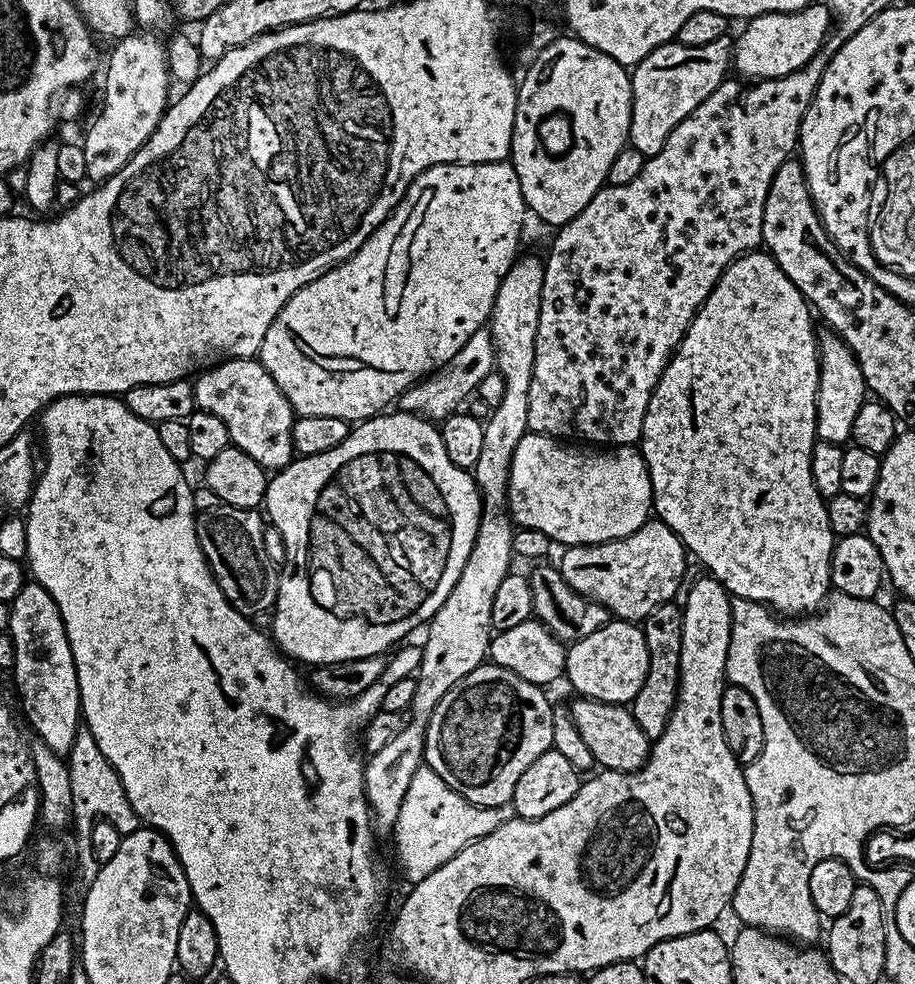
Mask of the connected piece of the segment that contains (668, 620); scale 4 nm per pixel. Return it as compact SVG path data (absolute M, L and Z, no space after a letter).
M669 602L658 606L642 621L646 646L648 647L648 669L646 682L642 682L642 690L632 699L630 711L634 722L646 734L648 741L657 740L664 732L664 727L672 707L676 705L676 685L680 683L680 635L682 634L682 608L679 603Z

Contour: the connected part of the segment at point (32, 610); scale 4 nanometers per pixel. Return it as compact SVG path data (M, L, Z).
M33 580L27 581L10 601L9 612L8 633L15 648L12 675L26 718L45 747L59 756L67 755L82 713L76 663L61 612L48 591Z

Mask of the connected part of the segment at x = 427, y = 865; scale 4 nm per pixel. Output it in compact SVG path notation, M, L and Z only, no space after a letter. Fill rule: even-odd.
M421 766L410 778L410 788L402 802L398 822L394 829L396 836L396 856L400 859L400 868L408 882L415 882L434 874L454 854L474 843L478 838L498 830L508 820L513 819L514 809L511 803L497 808L483 808L472 804L462 794L455 792L434 770Z

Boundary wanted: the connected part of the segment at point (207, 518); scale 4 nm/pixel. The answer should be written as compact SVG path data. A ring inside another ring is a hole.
M219 504L210 510L199 513L196 517L196 533L198 542L202 546L202 554L212 571L212 577L218 582L222 594L226 594L228 601L249 618L256 618L259 612L267 613L276 603L277 569L272 569L273 557L264 545L264 529L266 520L259 511L246 508L235 508L229 504Z

